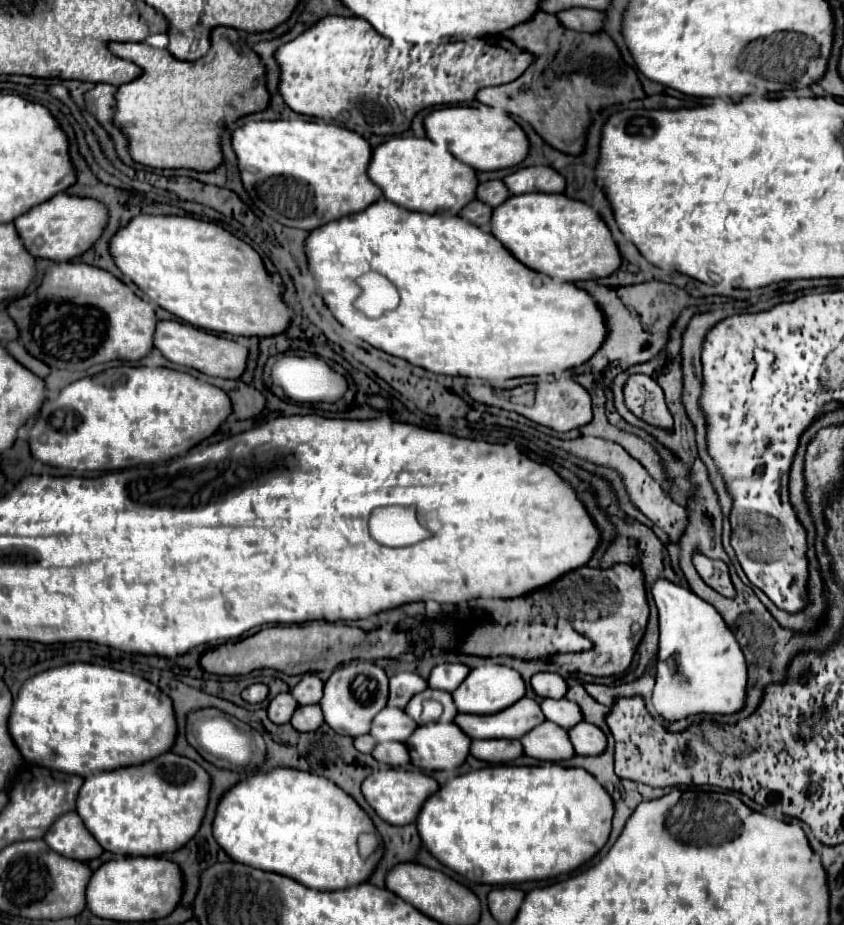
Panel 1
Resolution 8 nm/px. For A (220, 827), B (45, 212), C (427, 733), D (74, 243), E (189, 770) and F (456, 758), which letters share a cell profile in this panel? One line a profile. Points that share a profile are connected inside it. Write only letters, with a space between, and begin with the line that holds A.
A
B D
C F
E

